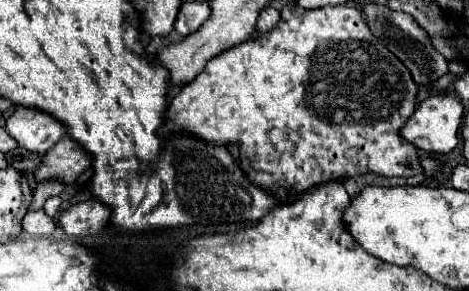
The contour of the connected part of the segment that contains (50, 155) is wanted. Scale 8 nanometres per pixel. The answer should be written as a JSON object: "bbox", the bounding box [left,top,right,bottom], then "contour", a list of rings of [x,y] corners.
{"bbox":[34,137,90,185],"contour":[[[62,137],[44,157],[40,167],[34,173],[36,183],[42,181],[62,181],[64,185],[72,185],[86,169],[90,167],[90,157],[84,149],[72,141],[70,137]]]}

